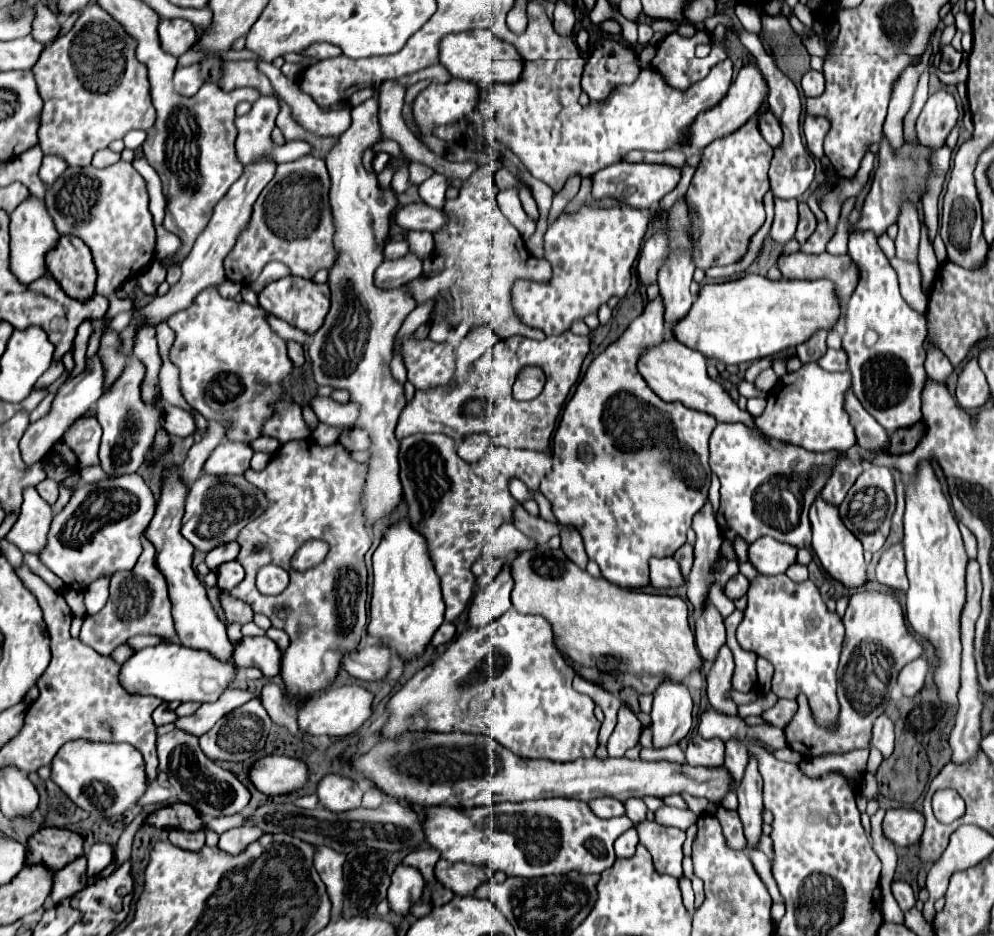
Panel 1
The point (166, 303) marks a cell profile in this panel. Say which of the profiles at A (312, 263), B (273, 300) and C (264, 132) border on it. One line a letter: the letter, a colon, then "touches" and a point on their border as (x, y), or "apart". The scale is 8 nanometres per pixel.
A: touches (248, 223)
B: apart
C: touches (261, 162)

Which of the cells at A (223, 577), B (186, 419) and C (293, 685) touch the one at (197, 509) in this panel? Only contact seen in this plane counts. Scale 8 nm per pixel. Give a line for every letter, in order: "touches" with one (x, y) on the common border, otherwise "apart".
A: apart
B: apart
C: touches (263, 512)

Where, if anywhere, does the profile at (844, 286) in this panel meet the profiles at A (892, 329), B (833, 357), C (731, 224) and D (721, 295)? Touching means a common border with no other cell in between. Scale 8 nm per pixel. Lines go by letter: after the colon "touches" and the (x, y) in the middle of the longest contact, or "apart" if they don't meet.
A: touches (859, 274)
B: apart
C: apart
D: touches (816, 279)

